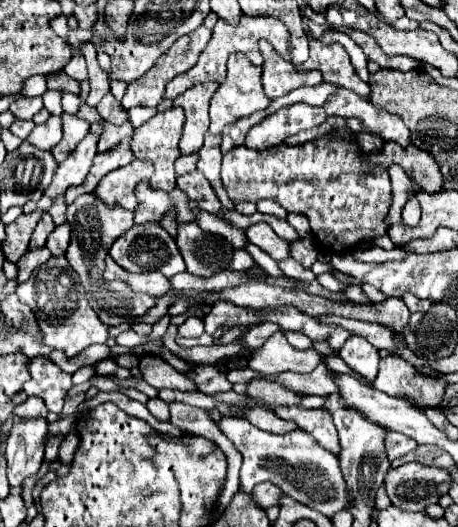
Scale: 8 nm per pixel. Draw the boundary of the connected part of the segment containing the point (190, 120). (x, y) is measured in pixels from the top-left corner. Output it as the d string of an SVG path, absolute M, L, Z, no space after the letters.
M217 82L197 84L173 100L175 106L185 110L185 128L179 142L181 154L193 154L201 148L203 136L209 128L209 100L217 86Z

